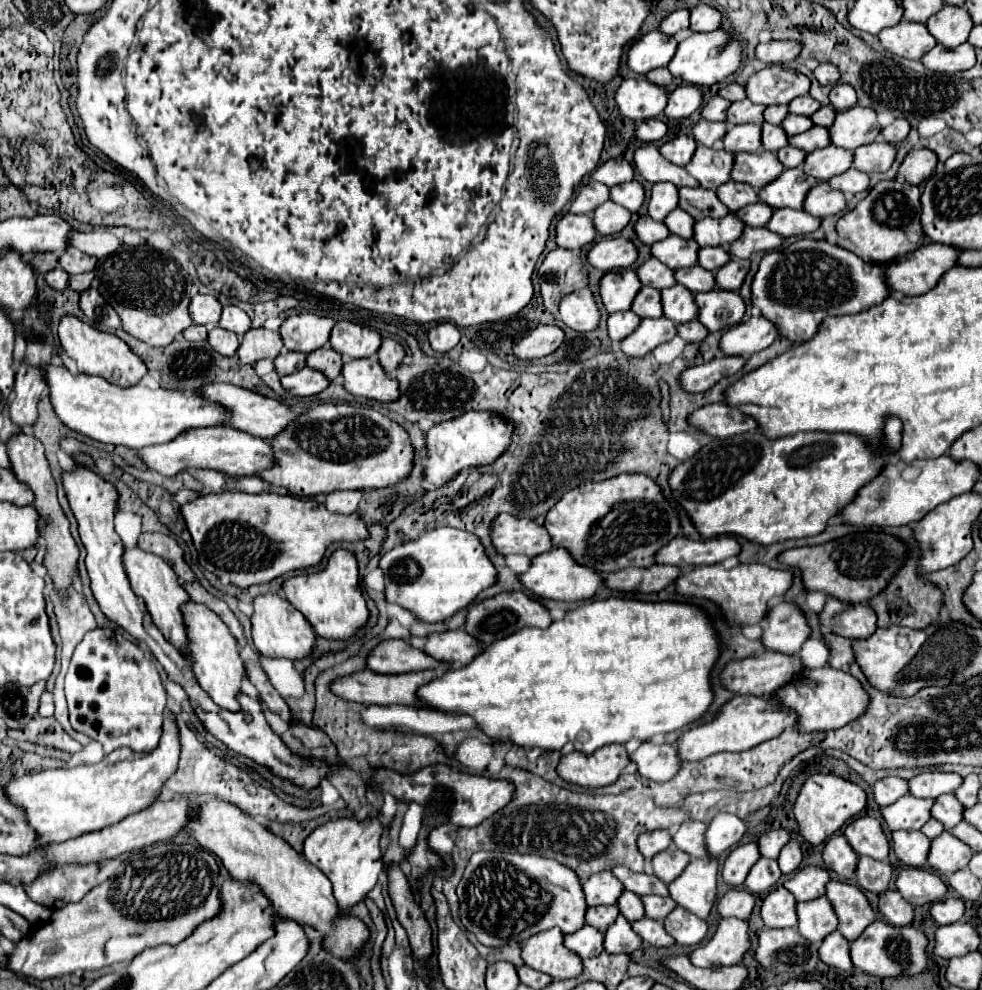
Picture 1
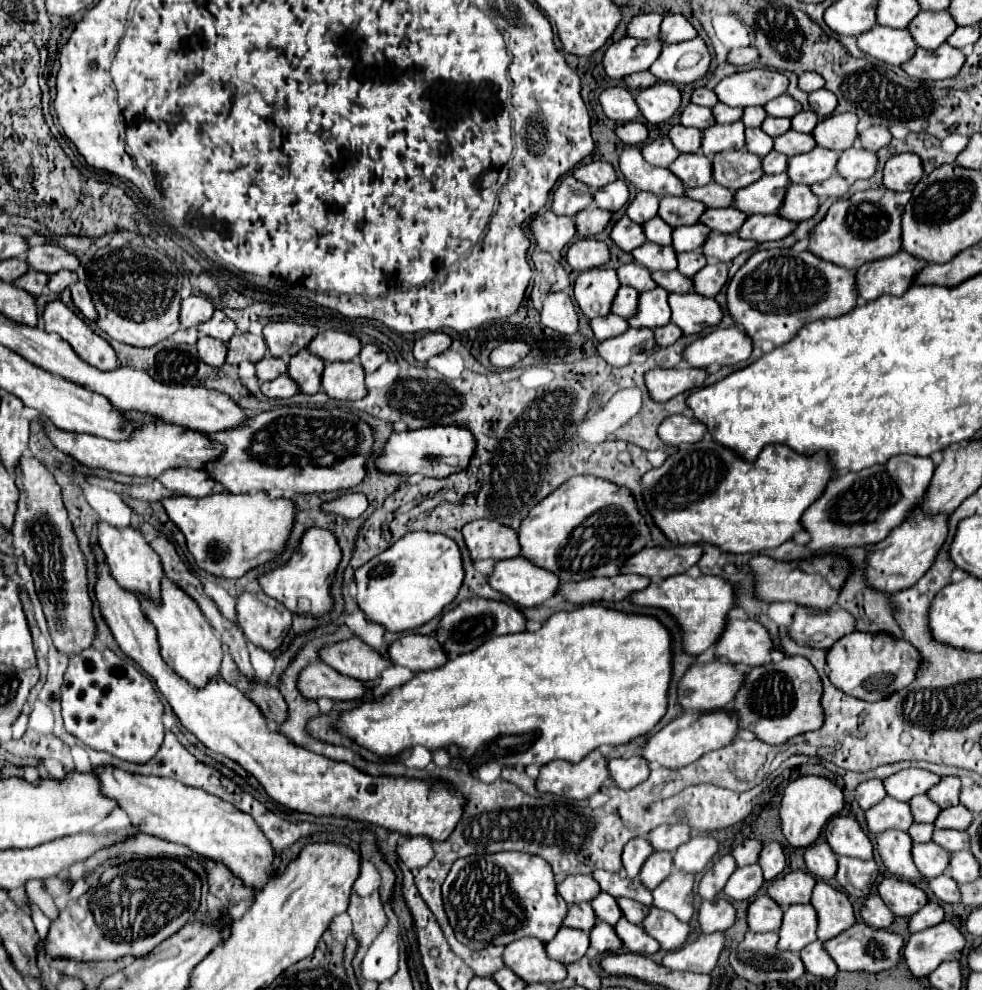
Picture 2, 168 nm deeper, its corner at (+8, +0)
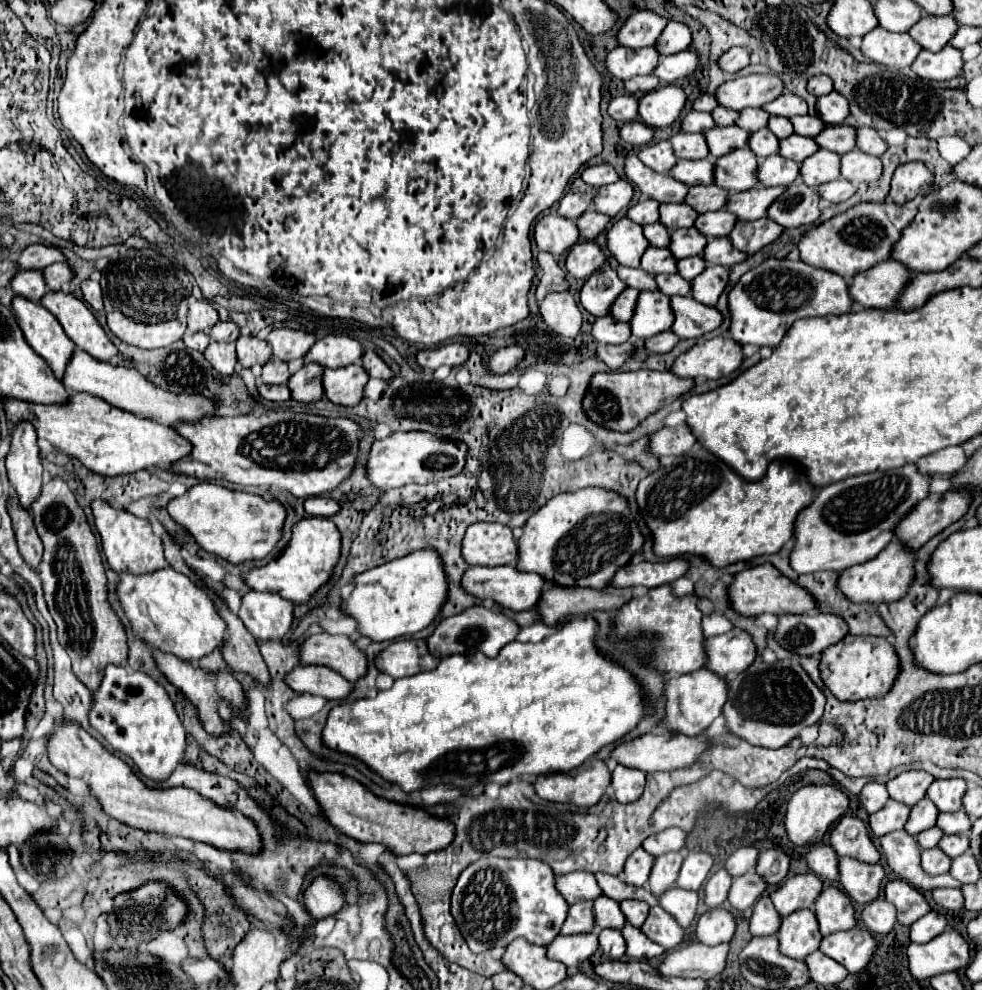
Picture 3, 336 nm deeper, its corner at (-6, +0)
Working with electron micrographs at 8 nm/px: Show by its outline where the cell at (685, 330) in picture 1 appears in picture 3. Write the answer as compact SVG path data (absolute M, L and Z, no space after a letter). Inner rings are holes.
M666 330L662 334L656 334L656 336L648 338L646 340L646 348L648 348L648 352L664 354L664 352L670 352L678 342L680 342L680 338L672 330Z

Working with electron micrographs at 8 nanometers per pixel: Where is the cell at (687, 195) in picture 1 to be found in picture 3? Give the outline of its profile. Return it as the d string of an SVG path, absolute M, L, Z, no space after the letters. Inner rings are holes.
M686 202L682 204L660 204L660 222L664 226L668 226L670 230L678 230L678 228L690 228L694 226L698 218L698 212L692 206L686 206Z

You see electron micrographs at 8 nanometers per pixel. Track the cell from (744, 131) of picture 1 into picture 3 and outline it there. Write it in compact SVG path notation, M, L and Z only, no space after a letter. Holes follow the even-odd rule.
M734 124L734 126L726 126L726 128L718 126L714 130L708 130L704 136L706 136L712 158L720 158L736 148L746 148L750 132L742 130L740 126Z

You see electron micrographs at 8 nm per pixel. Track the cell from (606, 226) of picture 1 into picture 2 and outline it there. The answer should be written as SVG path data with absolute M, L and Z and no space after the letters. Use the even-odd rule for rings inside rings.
M588 206L586 210L576 214L576 232L582 238L592 238L596 234L600 234L606 224L610 222L610 212L608 210L600 210L598 206Z

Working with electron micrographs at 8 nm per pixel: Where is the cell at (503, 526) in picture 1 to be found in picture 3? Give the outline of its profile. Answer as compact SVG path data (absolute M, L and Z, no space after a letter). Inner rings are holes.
M480 522L480 524L472 524L466 530L466 536L462 542L462 556L470 566L474 566L474 564L516 566L518 544L508 526Z

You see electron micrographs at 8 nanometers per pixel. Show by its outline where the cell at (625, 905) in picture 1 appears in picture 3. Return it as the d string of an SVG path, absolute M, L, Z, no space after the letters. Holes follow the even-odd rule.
M600 896L594 900L594 914L596 914L598 928L622 928L622 926L612 926L612 924L626 924L626 916L622 914L618 902L606 896Z

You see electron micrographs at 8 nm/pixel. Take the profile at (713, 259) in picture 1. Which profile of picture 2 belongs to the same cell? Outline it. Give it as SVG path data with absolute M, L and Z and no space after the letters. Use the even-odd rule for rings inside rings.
M700 250L682 252L676 258L678 258L678 272L684 274L686 278L692 278L692 274L696 274L700 268L706 266L706 258L704 254L700 254Z

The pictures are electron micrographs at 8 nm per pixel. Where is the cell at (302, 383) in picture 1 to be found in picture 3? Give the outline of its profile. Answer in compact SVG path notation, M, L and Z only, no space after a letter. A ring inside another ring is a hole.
M258 384L258 390L260 390L260 396L264 396L266 400L272 400L272 402L286 402L290 400L290 388L280 384L280 386L268 386L268 384Z

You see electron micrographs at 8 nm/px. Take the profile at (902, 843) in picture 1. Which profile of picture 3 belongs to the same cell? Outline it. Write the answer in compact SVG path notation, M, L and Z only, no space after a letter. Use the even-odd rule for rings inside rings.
M896 830L888 832L880 838L882 852L888 860L888 866L908 884L916 886L918 890L934 890L940 886L950 886L950 888L960 888L962 884L956 878L950 878L950 874L942 876L930 876L922 870L920 866L920 846L914 836L910 836L906 830Z

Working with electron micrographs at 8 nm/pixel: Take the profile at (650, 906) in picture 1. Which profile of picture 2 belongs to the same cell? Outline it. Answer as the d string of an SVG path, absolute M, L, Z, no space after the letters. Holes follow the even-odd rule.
M616 898L620 910L622 910L622 916L632 922L632 924L640 924L644 920L644 914L648 914L648 906L640 906L640 902L632 902L630 898Z

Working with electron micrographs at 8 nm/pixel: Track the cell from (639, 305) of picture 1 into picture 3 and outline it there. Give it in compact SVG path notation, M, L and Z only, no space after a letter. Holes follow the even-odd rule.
M626 288L626 290L616 298L616 302L612 304L610 316L616 318L616 320L620 320L620 322L630 322L630 318L634 316L634 302L638 300L638 294L640 294L640 290Z

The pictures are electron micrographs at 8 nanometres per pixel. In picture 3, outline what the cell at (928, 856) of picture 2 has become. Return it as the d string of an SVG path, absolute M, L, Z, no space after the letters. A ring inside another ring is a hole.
M930 848L930 850L922 850L922 868L932 874L944 874L950 870L950 858L946 858L946 854L940 848Z

